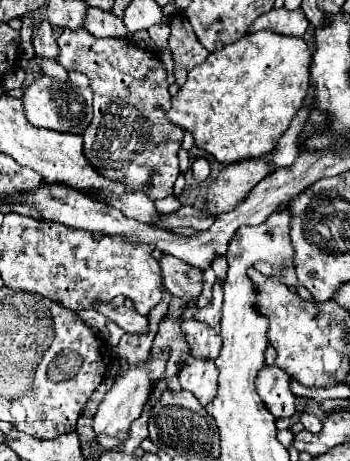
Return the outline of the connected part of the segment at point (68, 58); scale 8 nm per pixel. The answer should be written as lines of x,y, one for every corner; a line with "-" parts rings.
63,29
61,37
57,39
57,45
57,63
63,65
67,71
75,69
87,75
91,81
91,89
95,93
93,119
83,133
83,151
89,163
97,167
97,173
105,175
107,179
113,179
115,183
125,183
135,191
145,189
145,193
153,201
173,195
173,185
179,175
177,151
183,141
183,131
165,117
165,111
171,103
171,95
169,83
165,79
165,65
161,63
161,59
153,51
133,47
133,43
121,43
121,39
97,39
89,35
85,29

